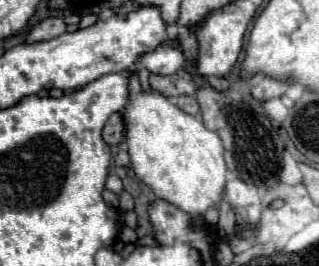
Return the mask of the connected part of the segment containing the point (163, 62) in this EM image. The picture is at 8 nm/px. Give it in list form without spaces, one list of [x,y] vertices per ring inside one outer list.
[[[172,43],[164,45],[164,47],[158,47],[152,53],[142,55],[140,61],[144,63],[144,67],[150,73],[158,73],[158,75],[170,75],[170,73],[176,73],[178,69],[186,67],[186,59],[184,59],[182,51],[174,49]]]

